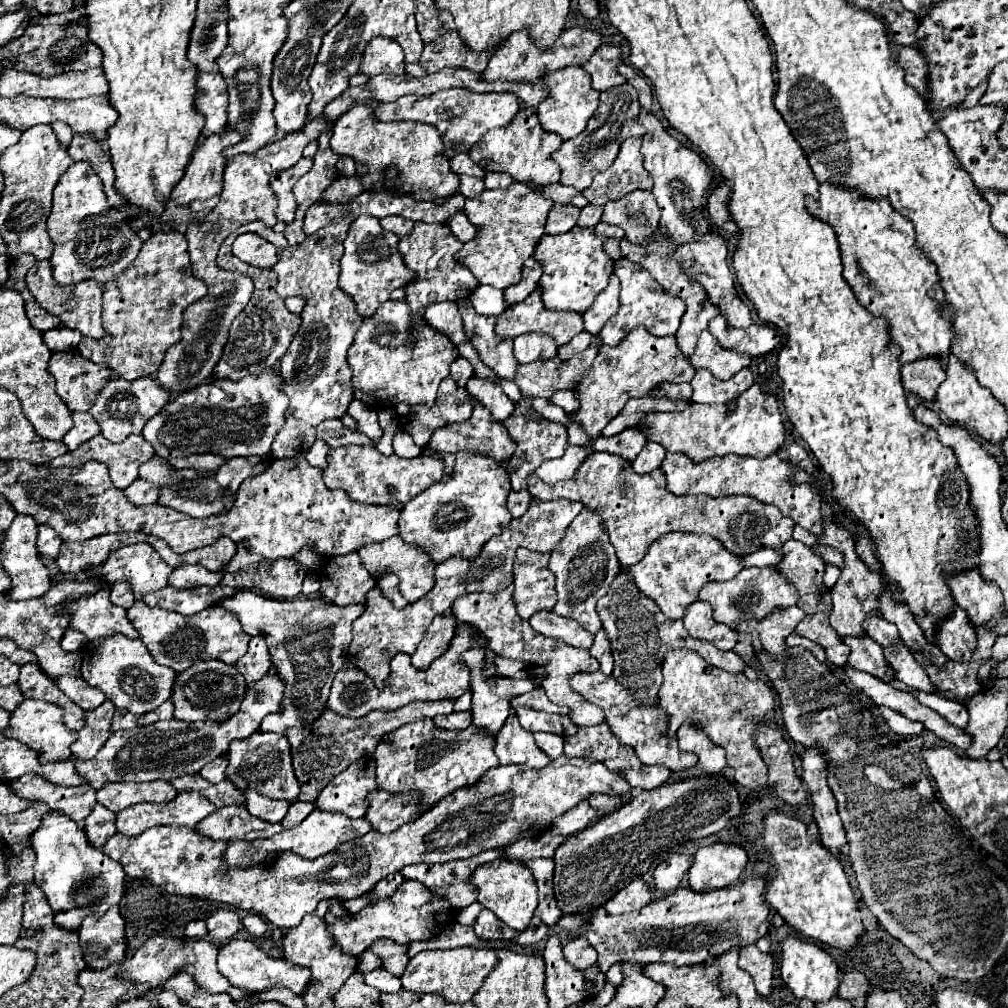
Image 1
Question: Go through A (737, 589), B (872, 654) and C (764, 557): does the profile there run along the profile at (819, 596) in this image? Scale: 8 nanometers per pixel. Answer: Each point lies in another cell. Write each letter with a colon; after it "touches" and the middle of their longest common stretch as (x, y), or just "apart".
A: touches (788, 583)
B: touches (847, 646)
C: touches (780, 558)

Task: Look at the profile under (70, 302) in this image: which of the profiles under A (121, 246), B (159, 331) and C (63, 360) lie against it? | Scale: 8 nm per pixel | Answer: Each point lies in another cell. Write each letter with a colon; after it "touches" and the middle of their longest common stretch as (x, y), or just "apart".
A: touches (78, 282)
B: touches (101, 320)
C: apart

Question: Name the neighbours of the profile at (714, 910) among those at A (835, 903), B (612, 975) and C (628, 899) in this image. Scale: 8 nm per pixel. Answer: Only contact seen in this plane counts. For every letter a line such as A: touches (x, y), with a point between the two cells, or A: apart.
A: touches (764, 898)
B: touches (611, 965)
C: touches (626, 912)

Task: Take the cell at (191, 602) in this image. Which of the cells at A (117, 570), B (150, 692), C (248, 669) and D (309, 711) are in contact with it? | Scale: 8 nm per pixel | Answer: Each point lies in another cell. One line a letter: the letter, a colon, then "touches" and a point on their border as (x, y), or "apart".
A: touches (153, 591)
B: apart
C: apart
D: touches (229, 597)

